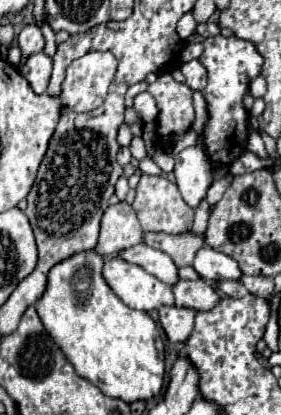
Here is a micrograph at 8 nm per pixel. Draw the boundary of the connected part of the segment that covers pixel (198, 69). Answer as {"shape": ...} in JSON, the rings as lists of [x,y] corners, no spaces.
{"shape":[[[190,60],[180,66],[180,72],[186,76],[186,84],[192,90],[202,90],[206,86],[206,68],[200,60]]]}

